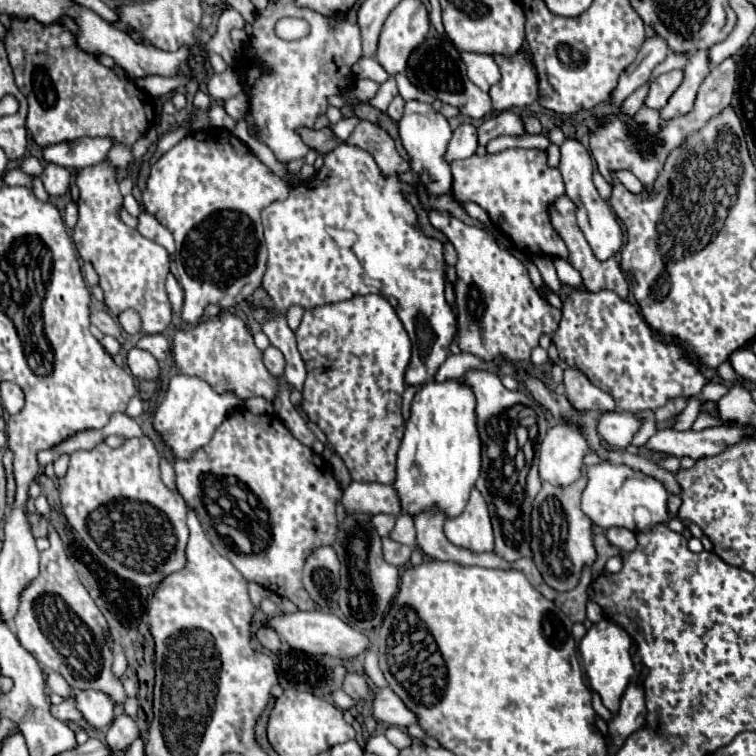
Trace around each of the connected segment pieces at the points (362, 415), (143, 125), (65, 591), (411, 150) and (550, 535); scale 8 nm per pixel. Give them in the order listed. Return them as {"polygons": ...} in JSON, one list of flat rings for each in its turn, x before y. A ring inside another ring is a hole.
{"polygons":[[[354,295,348,301,312,307,304,311,296,339,308,373,302,389,302,411,326,433,328,441,334,445,336,453,350,469,354,481,378,481,392,485,396,477,396,451,404,433,404,371,410,363,410,339,394,307,382,295]],[[12,19,6,51,16,85,28,99,26,127,40,147,80,137,112,137,114,143,132,147,154,119,150,97,144,93,142,103,142,93,128,79,120,79,94,55,84,53,62,25]],[[50,535,50,547,42,551,40,557,40,575,20,595,20,609,14,625,20,645,42,669,60,673,72,689,104,691,114,705,126,701,122,681,112,673,114,639,108,631,108,621,88,595,86,587,78,581,76,569,58,535]],[[408,101,404,107,404,117,400,121,400,141,410,157,410,169,412,173,418,175,420,185,428,191,432,197,446,195,452,185,452,175,450,175,450,165,444,159,448,141,452,137,452,129,440,113,432,109,430,103,420,103,420,101]],[[582,475,568,487,542,483,532,509,532,553,544,581,556,591,570,591,578,585,584,565,592,565,596,549,592,543,592,521,580,509,580,495,588,479]]]}

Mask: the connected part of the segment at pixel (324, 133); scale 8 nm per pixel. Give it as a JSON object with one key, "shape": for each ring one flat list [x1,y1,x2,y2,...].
{"shape":[[326,127,326,129,320,129,320,131,314,131,314,129,300,129,300,135,304,139,304,143,314,149,318,155,328,155,328,151,334,151,338,147,338,137,334,135,334,145,332,145,332,129]]}

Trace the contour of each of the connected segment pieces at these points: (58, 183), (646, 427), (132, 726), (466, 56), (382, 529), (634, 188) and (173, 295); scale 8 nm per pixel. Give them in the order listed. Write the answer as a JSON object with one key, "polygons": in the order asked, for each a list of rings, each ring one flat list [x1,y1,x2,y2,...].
{"polygons":[[[48,163,44,173,40,175,48,195,54,195,54,197,64,195,64,193,69,191,71,178,72,175,67,169,53,163]],[[646,411,646,413,638,413,642,419,644,419,644,423,642,423,642,429,634,435,634,439,632,439,632,445,636,445,636,447,642,447,654,433,656,433,656,425,654,425,654,413,652,411]],[[122,713,112,721,112,725,106,733,106,743,114,753,120,753,126,747,130,747,132,741,138,739,138,735,140,735,140,729,138,729,136,721,130,715]],[[464,51,462,61,468,67,468,77,482,91,488,91,494,83,500,81,500,69,490,55,478,55,478,53]],[[380,513,380,515,374,515,372,523,374,523,374,527,376,527,376,531,378,531,380,537,388,537,390,531,394,529,396,519,394,519,392,515,384,515,384,513]],[[618,171,616,177,618,177,618,181,620,181,628,191,632,191,632,193,636,193,636,195,642,191,642,183,640,183,630,171]],[[172,273,166,279,166,291,168,291,168,297,170,297,172,309,174,311,180,311,182,309,182,303,184,303,184,291,182,291,182,287,178,285,178,281,176,281,176,277]]]}

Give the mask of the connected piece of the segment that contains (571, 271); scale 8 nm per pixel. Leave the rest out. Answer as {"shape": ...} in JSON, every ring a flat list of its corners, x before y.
{"shape":[[554,259,554,265,556,265,556,271,558,271,558,277,564,285,572,287,572,289,582,289,584,287,584,281,580,279,580,273,564,259]]}

